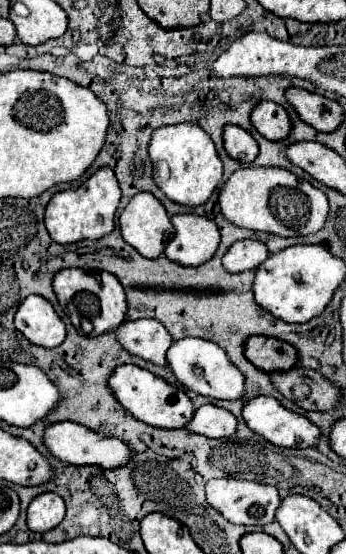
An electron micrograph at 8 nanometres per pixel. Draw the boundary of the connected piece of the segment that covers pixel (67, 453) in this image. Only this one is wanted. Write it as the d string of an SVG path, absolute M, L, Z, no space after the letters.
M75 422L51 424L45 432L45 444L53 456L63 460L65 464L75 464L75 466L99 466L103 470L115 470L127 466L133 458L133 450L125 444L125 440L97 434L95 430Z

